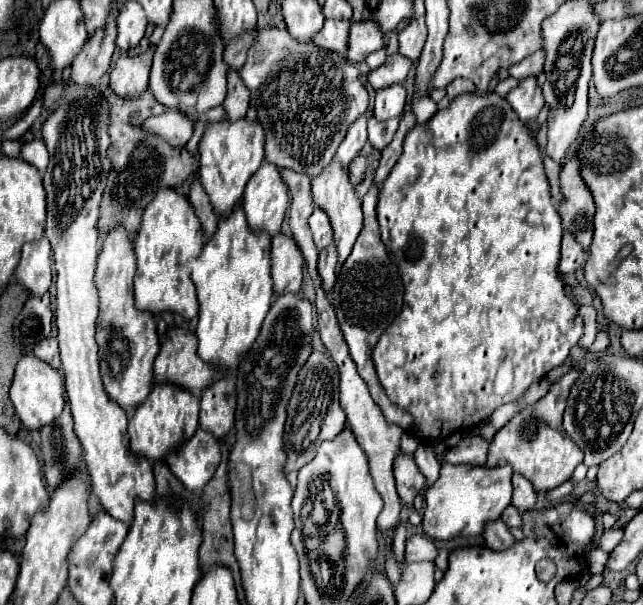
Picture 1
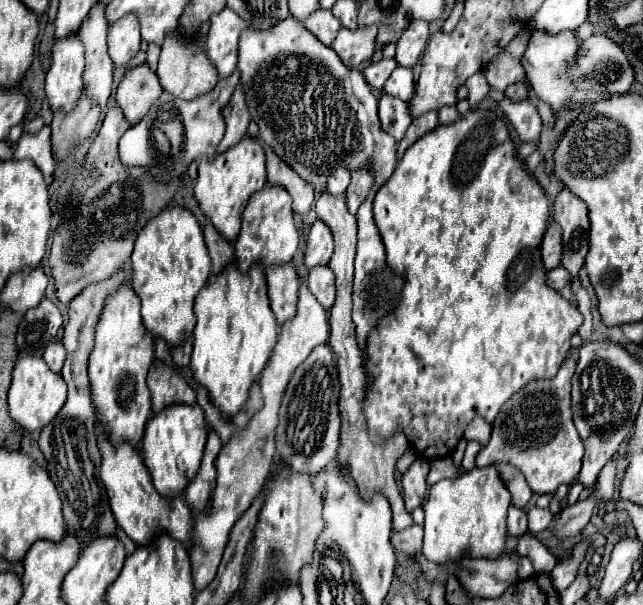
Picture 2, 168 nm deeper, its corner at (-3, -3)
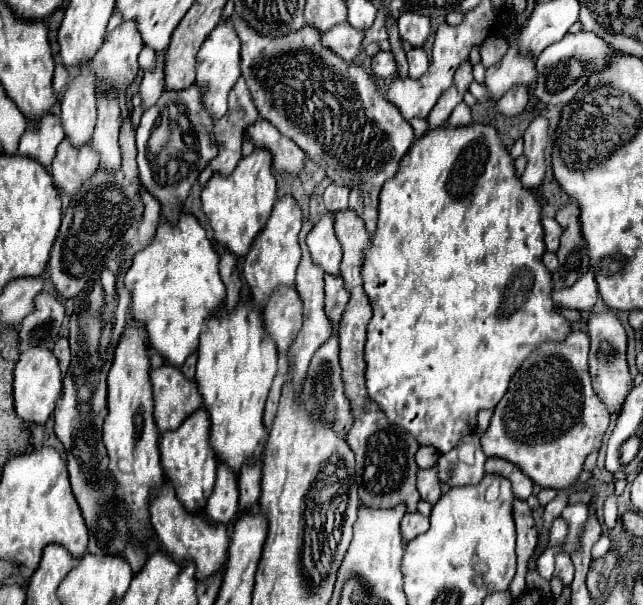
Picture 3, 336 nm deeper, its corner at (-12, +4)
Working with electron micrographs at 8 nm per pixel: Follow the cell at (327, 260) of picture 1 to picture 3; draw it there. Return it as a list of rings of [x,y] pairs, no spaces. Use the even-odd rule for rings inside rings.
[[[326,274],[324,278],[324,292],[326,292],[326,300],[324,300],[324,308],[326,308],[326,316],[328,320],[338,326],[342,314],[344,314],[344,308],[350,300],[350,294],[348,290],[344,288],[344,282],[340,280],[340,276],[330,276]]]

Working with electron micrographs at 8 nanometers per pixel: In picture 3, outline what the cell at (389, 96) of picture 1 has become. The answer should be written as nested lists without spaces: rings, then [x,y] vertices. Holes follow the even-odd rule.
[[[412,48],[408,52],[408,64],[410,64],[410,76],[420,78],[428,70],[428,56],[424,48]]]

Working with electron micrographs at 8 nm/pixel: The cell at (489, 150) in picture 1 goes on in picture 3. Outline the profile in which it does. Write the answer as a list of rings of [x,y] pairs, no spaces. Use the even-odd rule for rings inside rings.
[[[470,124],[464,128],[448,128],[440,126],[424,134],[404,156],[400,170],[394,178],[390,178],[380,192],[378,206],[378,224],[370,234],[370,242],[364,250],[362,260],[362,282],[364,292],[370,298],[374,316],[368,324],[366,338],[366,386],[370,398],[380,404],[382,412],[390,422],[398,424],[402,430],[410,432],[420,444],[434,446],[440,454],[450,452],[458,446],[458,442],[476,430],[476,414],[482,408],[494,408],[496,402],[504,396],[510,378],[520,368],[520,364],[530,356],[534,348],[548,340],[564,340],[570,334],[570,326],[566,318],[560,318],[554,312],[552,304],[552,278],[548,268],[542,264],[544,254],[544,232],[540,224],[540,202],[538,194],[526,190],[514,174],[514,164],[508,150],[502,146],[498,130],[484,124]]]

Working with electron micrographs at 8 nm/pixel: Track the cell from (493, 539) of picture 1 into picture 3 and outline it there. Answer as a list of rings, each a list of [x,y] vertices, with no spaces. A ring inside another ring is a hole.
[[[558,554],[554,576],[562,580],[564,588],[568,588],[568,586],[572,584],[572,578],[574,578],[574,564],[572,564],[572,560],[570,560],[568,554]]]

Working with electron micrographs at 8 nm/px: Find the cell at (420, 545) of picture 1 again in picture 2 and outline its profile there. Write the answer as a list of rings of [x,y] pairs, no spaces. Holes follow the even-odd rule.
[[[413,525],[401,533],[395,533],[391,537],[393,545],[399,549],[399,551],[405,551],[405,553],[411,553],[415,555],[419,551],[419,545],[421,545],[421,539],[423,539],[423,527],[421,525]]]

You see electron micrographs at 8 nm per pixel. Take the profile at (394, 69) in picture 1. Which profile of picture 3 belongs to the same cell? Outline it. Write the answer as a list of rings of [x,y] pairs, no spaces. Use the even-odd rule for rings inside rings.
[[[378,52],[372,58],[372,66],[370,66],[372,74],[376,78],[392,78],[396,74],[396,60],[392,56],[392,52]]]

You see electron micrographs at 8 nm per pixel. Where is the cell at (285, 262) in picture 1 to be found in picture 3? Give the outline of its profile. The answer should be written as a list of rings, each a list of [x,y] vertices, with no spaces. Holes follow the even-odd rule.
[[[280,288],[264,310],[264,328],[284,358],[302,326],[302,300],[294,288]]]

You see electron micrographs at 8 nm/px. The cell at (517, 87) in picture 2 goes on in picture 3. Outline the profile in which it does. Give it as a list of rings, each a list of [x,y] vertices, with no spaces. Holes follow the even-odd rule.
[[[516,86],[516,88],[510,88],[496,102],[496,110],[500,114],[506,114],[506,116],[518,116],[524,110],[526,102],[528,102],[528,88],[526,86]]]

